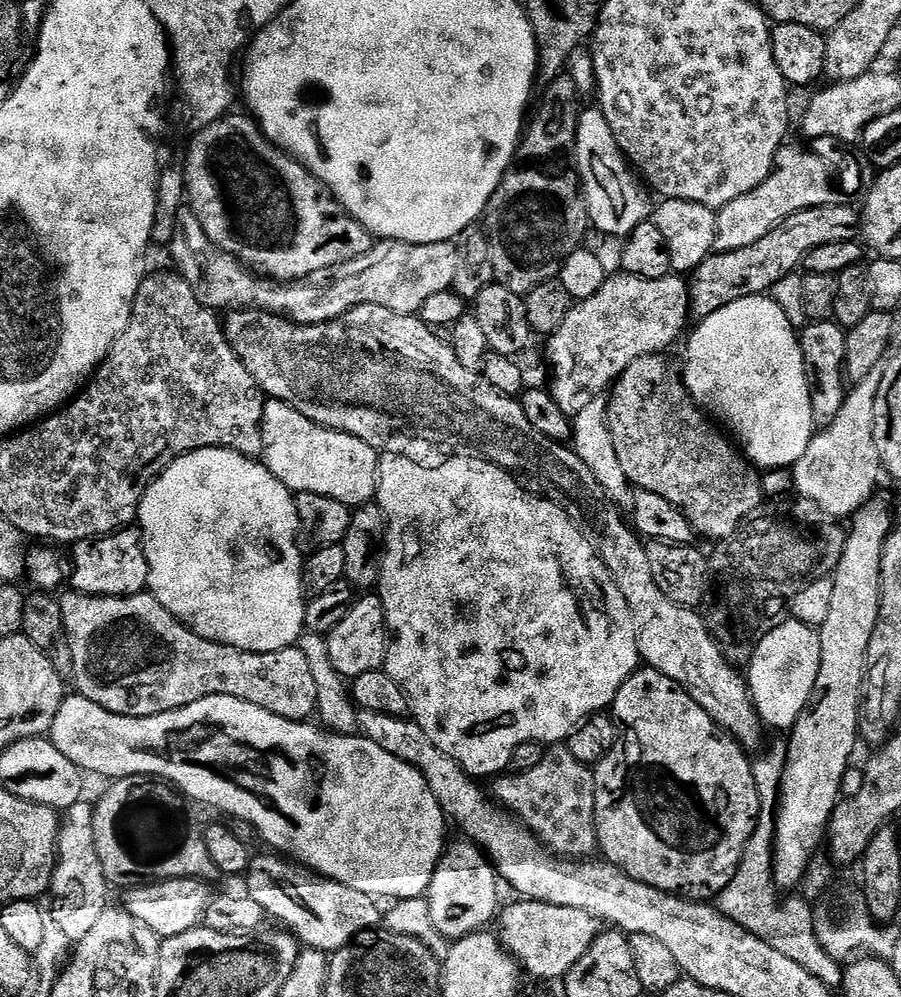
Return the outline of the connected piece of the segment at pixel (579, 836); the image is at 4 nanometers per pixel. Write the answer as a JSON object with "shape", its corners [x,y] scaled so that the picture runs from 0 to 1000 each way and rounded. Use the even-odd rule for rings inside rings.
{"shape":[[[609,749],[592,770],[568,776],[573,778],[564,777],[556,777],[549,783],[549,801],[578,826],[583,826],[605,851],[626,861],[653,861],[663,854],[659,812],[661,779],[654,767],[633,756],[630,749]]]}

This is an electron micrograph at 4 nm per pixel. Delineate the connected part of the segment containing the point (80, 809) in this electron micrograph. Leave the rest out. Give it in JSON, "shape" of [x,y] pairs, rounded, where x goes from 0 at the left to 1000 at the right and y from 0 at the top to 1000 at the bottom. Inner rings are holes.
{"shape":[[[90,802],[72,811],[68,819],[68,829],[62,844],[63,863],[59,868],[54,885],[54,898],[58,899],[57,924],[68,930],[79,945],[87,945],[97,934],[109,925],[113,913],[120,910],[120,890],[122,884],[113,872],[112,862],[104,845],[103,816],[105,807]]]}

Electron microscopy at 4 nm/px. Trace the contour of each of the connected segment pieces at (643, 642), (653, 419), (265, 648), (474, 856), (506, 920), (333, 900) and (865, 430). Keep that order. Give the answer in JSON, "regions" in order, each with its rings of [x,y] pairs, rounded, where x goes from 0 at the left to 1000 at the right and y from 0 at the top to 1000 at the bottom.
{"regions":[[[[403,305],[382,314],[376,321],[364,321],[361,325],[329,325],[327,322],[319,321],[315,317],[305,317],[302,313],[290,313],[287,309],[257,311],[250,317],[253,318],[248,318],[246,321],[249,337],[264,355],[266,362],[273,367],[273,371],[277,371],[282,383],[286,383],[290,393],[293,394],[294,398],[303,401],[316,401],[324,408],[332,409],[341,421],[350,421],[352,425],[358,425],[361,429],[368,429],[372,433],[388,434],[391,437],[401,439],[402,442],[416,449],[425,448],[423,446],[440,435],[468,435],[473,441],[488,437],[493,439],[507,437],[508,440],[516,441],[519,445],[525,445],[528,448],[525,450],[532,451],[538,461],[545,461],[554,469],[572,471],[574,474],[587,473],[593,480],[599,481],[600,487],[605,489],[603,492],[606,494],[607,501],[614,502],[637,525],[648,531],[648,539],[657,545],[659,552],[666,558],[667,564],[677,572],[677,576],[681,580],[686,592],[690,592],[690,596],[699,608],[699,616],[704,624],[711,663],[718,669],[728,670],[735,676],[739,676],[739,680],[744,680],[748,684],[756,686],[770,700],[770,704],[775,704],[775,708],[779,708],[784,712],[784,716],[788,716],[788,720],[792,720],[795,726],[799,727],[804,733],[817,739],[827,751],[835,752],[835,749],[839,746],[839,741],[844,738],[846,723],[838,707],[835,705],[829,681],[824,677],[822,671],[817,666],[804,659],[804,654],[799,650],[799,647],[795,645],[794,639],[788,636],[788,632],[781,627],[780,617],[774,611],[758,610],[755,606],[749,606],[747,602],[739,600],[739,596],[735,596],[735,592],[730,592],[730,588],[721,576],[721,564],[717,560],[717,552],[715,551],[711,539],[704,533],[703,527],[695,521],[694,515],[691,518],[688,515],[691,513],[685,507],[680,506],[679,501],[673,495],[673,491],[668,491],[668,487],[664,487],[664,479],[659,479],[657,472],[650,468],[650,463],[646,463],[646,459],[642,459],[639,452],[632,448],[629,444],[612,441],[602,435],[597,435],[597,431],[593,431],[590,424],[585,421],[584,411],[579,411],[576,400],[554,393],[529,370],[513,367],[513,363],[508,363],[508,359],[504,359],[504,351],[501,344],[494,338],[492,341],[491,338],[483,337],[479,334],[483,332],[476,326],[472,325],[465,316],[447,317],[437,311],[428,311],[428,307]]],[[[733,355],[713,357],[684,378],[677,389],[679,397],[674,398],[677,439],[681,439],[681,451],[686,451],[690,471],[695,471],[700,485],[716,493],[735,495],[739,504],[759,515],[776,537],[778,534],[790,544],[798,544],[840,513],[839,505],[846,502],[845,486],[825,452],[768,401],[756,374],[751,370],[749,373],[737,360]]],[[[218,449],[214,453],[205,453],[192,461],[188,469],[183,469],[160,492],[155,505],[153,533],[158,539],[160,559],[164,565],[164,589],[168,594],[193,620],[198,620],[215,636],[243,646],[254,646],[270,654],[303,654],[325,649],[333,637],[339,637],[337,612],[340,595],[335,577],[335,551],[331,545],[331,516],[329,515],[329,498],[287,460],[271,457],[267,453],[259,453],[256,449]]],[[[514,846],[506,847],[503,851],[501,848],[488,860],[473,896],[477,917],[482,921],[482,929],[502,945],[545,928],[542,926],[545,923],[547,926],[553,915],[553,906],[550,907],[553,876],[550,872],[527,847]]],[[[573,901],[569,907],[554,912],[553,938],[559,952],[573,962],[574,968],[583,976],[596,979],[599,983],[608,983],[612,979],[624,981],[635,971],[637,954],[635,955],[635,931],[644,927],[645,920],[637,917],[633,909],[607,907],[600,903]]],[[[281,858],[276,862],[274,902],[286,905],[299,920],[315,923],[314,930],[334,948],[367,957],[383,951],[400,935],[416,932],[423,926],[424,911],[417,908],[421,906],[414,900],[402,897],[402,893],[393,893],[364,879],[356,879],[314,858],[297,858],[302,859]]],[[[970,368],[961,379],[940,390],[935,411],[920,425],[902,436],[895,455],[878,470],[879,489],[897,506],[902,506],[911,519],[945,520],[966,499],[972,480],[979,477],[974,447],[970,447],[970,403],[974,399],[978,370]]]]}

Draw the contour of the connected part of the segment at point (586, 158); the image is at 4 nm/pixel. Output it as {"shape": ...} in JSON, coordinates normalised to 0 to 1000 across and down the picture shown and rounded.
{"shape":[[[649,107],[645,111],[639,127],[637,169],[644,172],[642,181],[646,186],[646,196],[653,207],[653,219],[658,230],[664,229],[671,238],[695,239],[709,225],[720,220],[721,205],[719,209],[716,190],[704,176],[693,151],[677,130],[677,122],[673,122],[665,107]]]}

